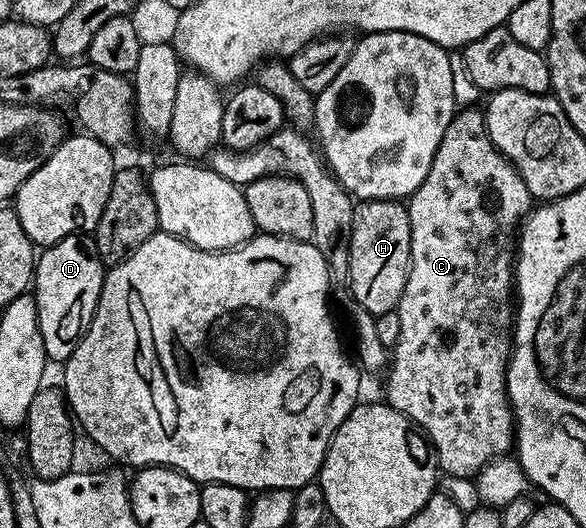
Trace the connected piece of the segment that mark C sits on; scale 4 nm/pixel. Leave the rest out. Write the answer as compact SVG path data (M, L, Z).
M460 109L452 116L450 125L446 125L446 133L442 133L442 141L438 145L438 149L434 153L434 161L430 161L430 173L426 173L426 181L422 181L422 185L418 185L418 189L413 195L408 196L406 200L408 216L410 217L410 257L408 258L408 276L406 277L406 285L402 289L402 297L400 304L396 307L398 313L398 337L396 338L395 347L390 351L390 366L386 372L388 378L388 395L386 402L394 409L398 409L407 417L419 430L423 431L433 452L434 458L438 464L439 470L445 476L456 475L459 478L475 477L480 474L481 469L488 464L490 459L503 456L504 451L513 446L514 443L514 420L508 402L508 394L506 392L506 372L508 370L508 356L512 350L512 333L514 330L514 239L508 234L515 232L521 226L522 220L533 210L534 200L532 195L526 189L526 181L522 181L522 177L516 172L516 167L500 150L494 146L488 139L488 130L484 124L484 112L480 109Z

